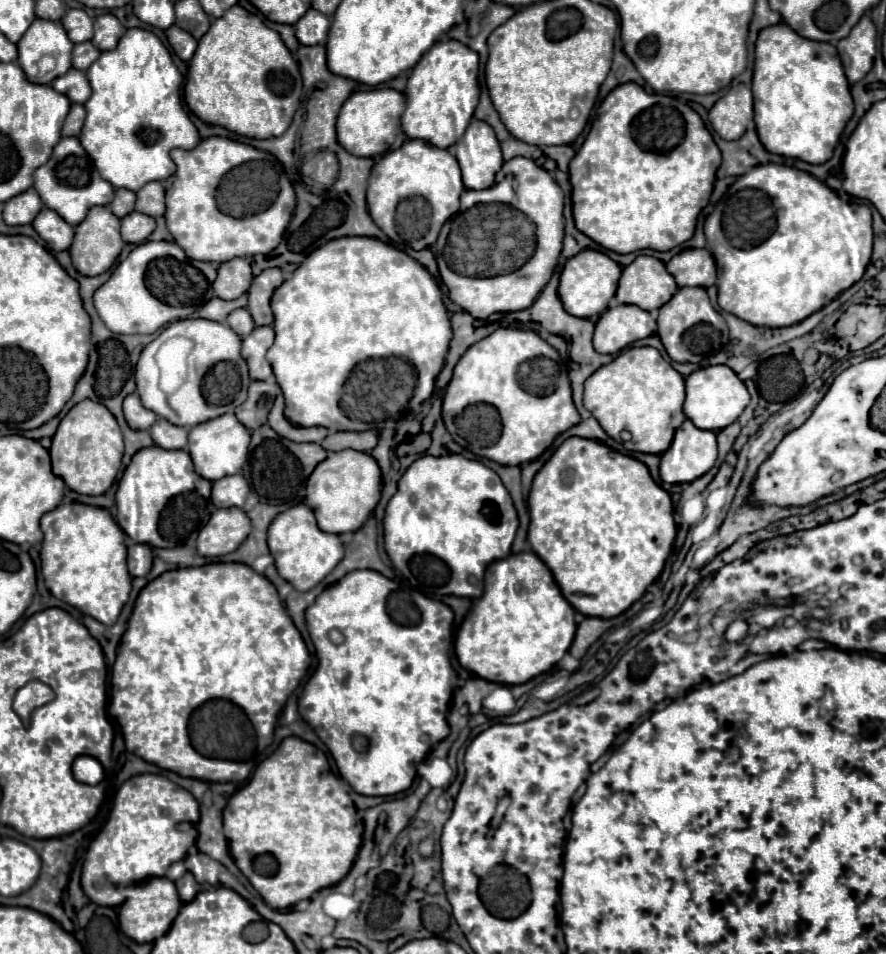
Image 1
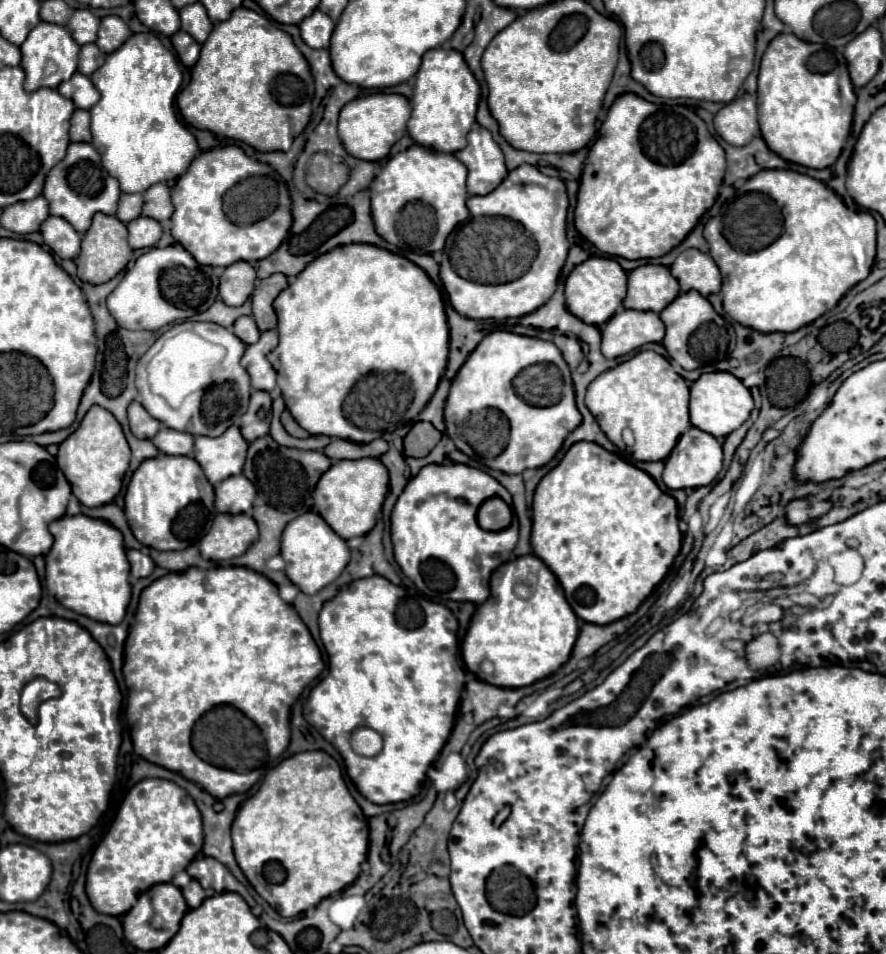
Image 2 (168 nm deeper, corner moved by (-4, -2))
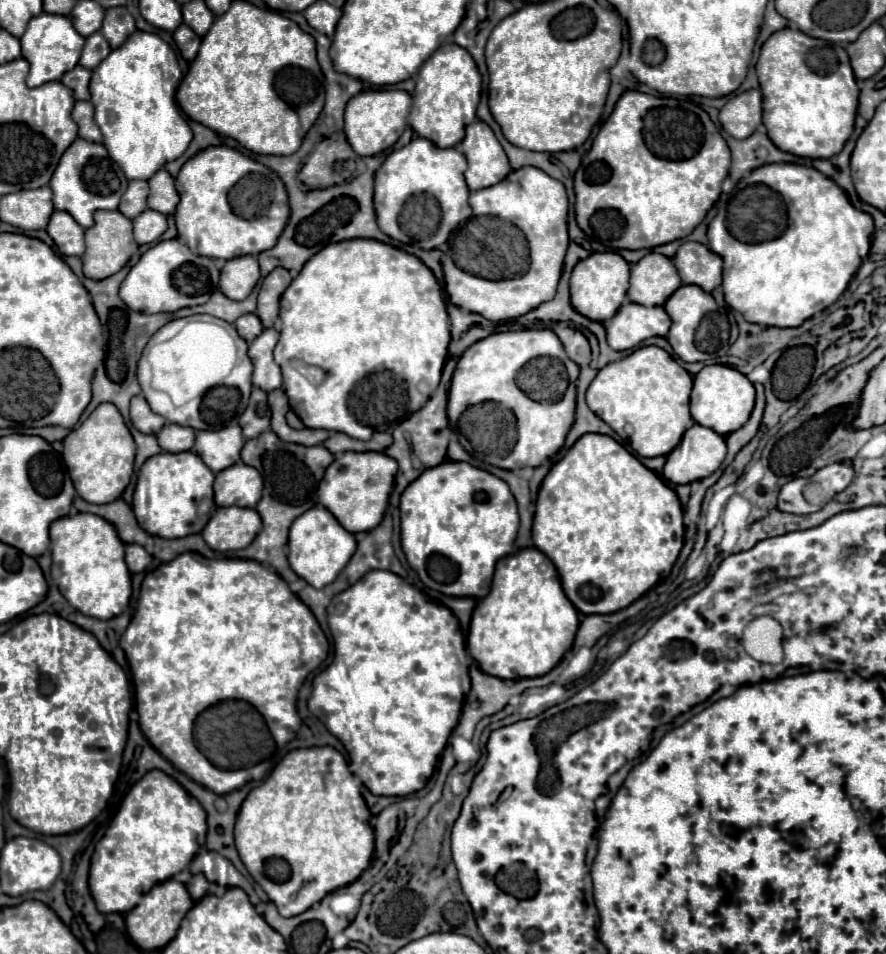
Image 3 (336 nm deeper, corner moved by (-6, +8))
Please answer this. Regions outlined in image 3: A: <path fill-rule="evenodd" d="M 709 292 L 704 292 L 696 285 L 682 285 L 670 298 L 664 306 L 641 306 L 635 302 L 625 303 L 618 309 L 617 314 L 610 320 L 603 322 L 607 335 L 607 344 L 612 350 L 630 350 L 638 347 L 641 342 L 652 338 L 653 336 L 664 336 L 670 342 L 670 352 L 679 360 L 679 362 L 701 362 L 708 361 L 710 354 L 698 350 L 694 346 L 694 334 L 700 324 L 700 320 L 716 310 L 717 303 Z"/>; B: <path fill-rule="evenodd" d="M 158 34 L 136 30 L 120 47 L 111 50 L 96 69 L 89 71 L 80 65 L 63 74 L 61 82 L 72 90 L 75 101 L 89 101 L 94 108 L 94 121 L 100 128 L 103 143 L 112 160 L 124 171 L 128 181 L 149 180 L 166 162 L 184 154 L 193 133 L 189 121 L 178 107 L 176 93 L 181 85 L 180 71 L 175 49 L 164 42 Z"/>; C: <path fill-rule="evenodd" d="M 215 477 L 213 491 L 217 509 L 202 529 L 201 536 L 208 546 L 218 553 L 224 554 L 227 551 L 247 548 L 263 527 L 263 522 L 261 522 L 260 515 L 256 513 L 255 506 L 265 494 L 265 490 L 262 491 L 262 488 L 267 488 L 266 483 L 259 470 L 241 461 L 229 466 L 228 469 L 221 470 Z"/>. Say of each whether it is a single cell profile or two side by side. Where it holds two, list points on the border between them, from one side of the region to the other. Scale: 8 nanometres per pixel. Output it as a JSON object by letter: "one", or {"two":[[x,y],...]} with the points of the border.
{"A":{"two":[[662,307],[670,319],[669,329],[665,337]]},"B":{"two":[[91,71],[88,82],[88,89],[90,91],[89,101]]},"C":{"two":[[217,507],[240,505],[254,508]]}}

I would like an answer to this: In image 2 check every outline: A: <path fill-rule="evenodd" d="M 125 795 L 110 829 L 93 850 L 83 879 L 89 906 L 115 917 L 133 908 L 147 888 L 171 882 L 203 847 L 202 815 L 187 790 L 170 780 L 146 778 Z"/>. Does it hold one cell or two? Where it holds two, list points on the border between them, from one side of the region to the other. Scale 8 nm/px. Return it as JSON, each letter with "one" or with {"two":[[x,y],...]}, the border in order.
{"A":"one"}

